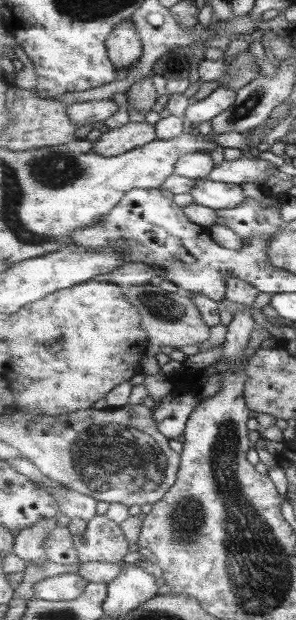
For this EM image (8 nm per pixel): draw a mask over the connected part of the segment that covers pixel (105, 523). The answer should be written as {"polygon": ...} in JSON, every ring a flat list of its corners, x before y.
{"polygon":[[107,514,99,515,89,523,89,528,86,533,75,537,76,548,80,552,81,563,89,562,107,562,107,563,122,563,124,558,130,554,130,542,122,530,122,526,118,522,111,520]]}

